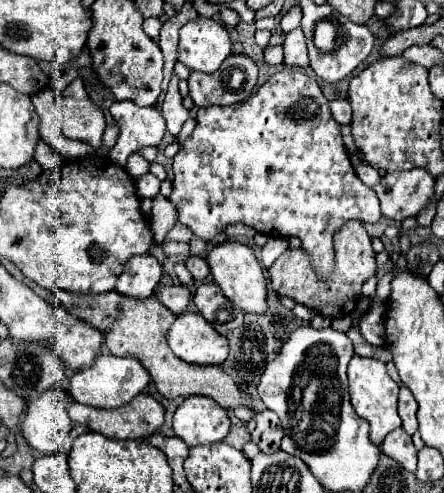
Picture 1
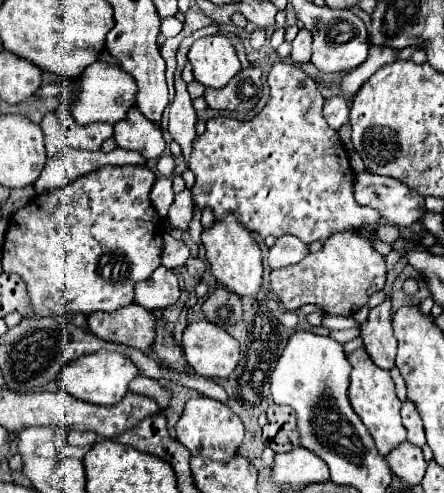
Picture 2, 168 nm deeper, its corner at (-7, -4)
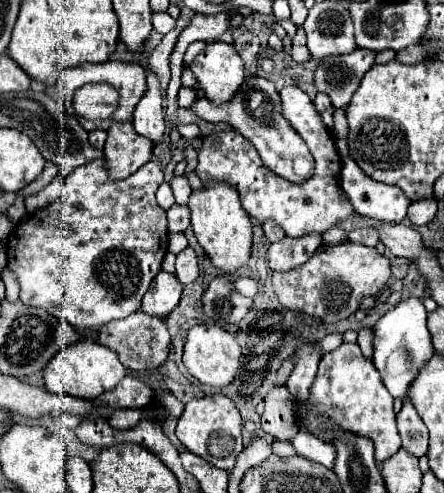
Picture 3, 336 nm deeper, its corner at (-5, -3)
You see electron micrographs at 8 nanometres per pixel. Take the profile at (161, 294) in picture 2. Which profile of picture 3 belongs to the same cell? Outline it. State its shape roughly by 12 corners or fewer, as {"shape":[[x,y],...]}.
{"shape":[[160,271],[142,311],[166,317],[178,305],[182,283]]}

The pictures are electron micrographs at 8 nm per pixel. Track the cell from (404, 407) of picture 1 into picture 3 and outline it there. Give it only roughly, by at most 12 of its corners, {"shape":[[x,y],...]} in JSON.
{"shape":[[410,401],[396,421],[402,447],[422,457],[428,431]]}

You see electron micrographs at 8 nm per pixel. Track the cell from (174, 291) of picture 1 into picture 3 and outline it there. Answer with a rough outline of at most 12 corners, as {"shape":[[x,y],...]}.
{"shape":[[250,277],[234,281],[234,289],[244,297],[254,297],[260,283]]}

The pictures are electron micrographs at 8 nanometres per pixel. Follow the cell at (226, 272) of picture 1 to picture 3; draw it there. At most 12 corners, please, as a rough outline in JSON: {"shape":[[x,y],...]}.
{"shape":[[236,189],[190,195],[194,235],[214,267],[244,269],[252,223]]}

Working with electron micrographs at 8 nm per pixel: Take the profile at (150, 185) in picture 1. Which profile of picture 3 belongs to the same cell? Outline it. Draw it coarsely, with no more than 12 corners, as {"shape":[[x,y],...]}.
{"shape":[[162,183],[156,191],[158,205],[170,209],[174,195],[168,183]]}

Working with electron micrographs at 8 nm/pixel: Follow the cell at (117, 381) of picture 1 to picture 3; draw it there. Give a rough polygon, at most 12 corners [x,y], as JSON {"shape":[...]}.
{"shape":[[92,339],[64,347],[44,371],[46,389],[96,399],[128,375]]}

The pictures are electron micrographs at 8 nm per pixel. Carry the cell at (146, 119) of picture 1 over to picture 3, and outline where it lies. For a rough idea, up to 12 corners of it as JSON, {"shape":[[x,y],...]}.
{"shape":[[132,123],[108,129],[104,159],[112,179],[132,175],[154,143]]}

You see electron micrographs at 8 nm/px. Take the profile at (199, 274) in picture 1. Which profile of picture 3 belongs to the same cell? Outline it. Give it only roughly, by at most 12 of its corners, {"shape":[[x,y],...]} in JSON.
{"shape":[[194,249],[176,255],[176,277],[184,285],[198,277]]}

